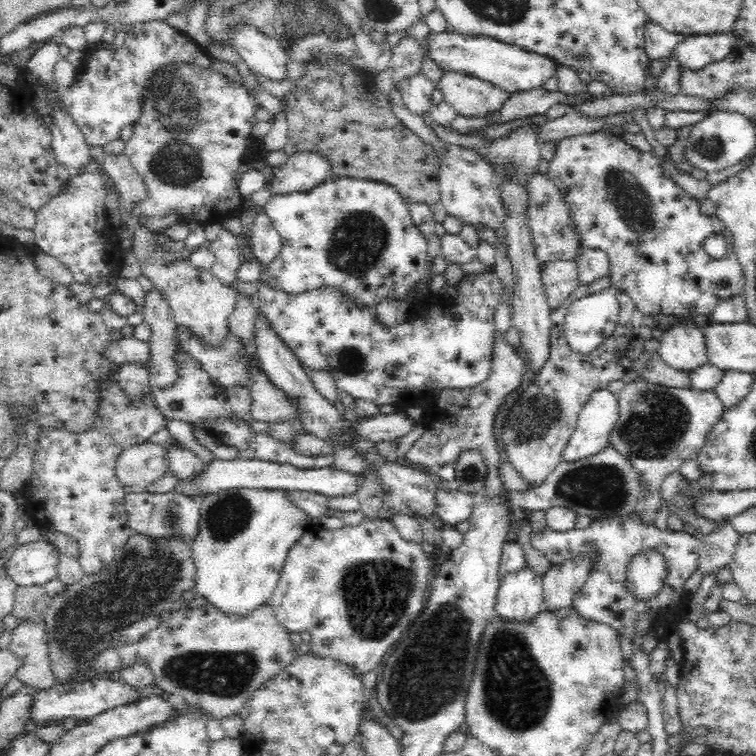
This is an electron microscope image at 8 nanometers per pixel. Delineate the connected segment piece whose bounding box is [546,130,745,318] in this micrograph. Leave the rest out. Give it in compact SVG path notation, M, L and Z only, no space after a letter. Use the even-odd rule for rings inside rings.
M595 131L593 134L571 135L557 143L555 154L550 164L548 164L547 178L552 182L558 193L562 195L562 201L568 207L568 215L572 219L574 231L579 237L580 248L582 250L600 250L608 256L609 276L612 286L630 295L632 302L638 307L643 315L653 316L655 314L680 314L693 318L696 315L711 315L714 307L722 299L743 294L745 276L739 260L732 253L734 238L731 232L722 224L722 221L715 215L705 215L700 211L699 201L692 198L684 189L675 184L670 178L666 178L659 159L648 152L641 152L628 145L621 136L612 136L612 133L605 131ZM710 234L720 234L728 244L728 255L722 258L712 258L704 251L704 240Z

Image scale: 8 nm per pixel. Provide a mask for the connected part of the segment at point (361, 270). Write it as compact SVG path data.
M332 177L314 186L314 189L274 194L263 208L282 240L282 248L278 257L265 265L259 280L273 283L273 286L277 284L288 294L300 294L322 286L340 287L342 291L350 293L356 304L376 306L388 296L408 297L417 281L432 276L434 262L428 261L427 240L411 219L407 202L396 189L382 182Z

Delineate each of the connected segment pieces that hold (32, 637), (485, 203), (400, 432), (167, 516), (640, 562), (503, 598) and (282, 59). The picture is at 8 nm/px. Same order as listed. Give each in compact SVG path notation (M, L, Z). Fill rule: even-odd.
M22 622L11 632L10 650L22 665L16 671L16 678L39 690L52 688L54 675L50 669L49 649L43 622L27 624Z
M450 148L456 160L448 160L444 156L444 164L438 176L440 202L450 216L456 216L463 224L478 224L488 228L503 228L504 205L500 201L500 187L503 178L496 176L497 172L486 163L484 157L465 150L464 148Z
M394 412L390 414L378 413L372 418L352 423L355 434L375 443L396 441L400 436L406 436L419 422L420 420L406 418L404 414Z
M133 489L126 493L125 509L128 517L128 526L138 534L145 534L152 538L170 538L181 536L191 542L198 534L199 502L176 491L165 493L151 493L142 489Z
M653 548L636 552L626 566L626 591L639 602L648 602L666 586L670 562Z
M526 566L501 578L495 614L503 622L530 625L543 612L542 576Z
M244 25L243 27L237 28L237 31L231 38L231 44L233 44L234 50L245 60L250 71L262 75L268 81L272 82L280 82L281 80L287 79L286 65L290 58L287 55L284 45L280 44L275 38L270 38L260 33L254 27Z

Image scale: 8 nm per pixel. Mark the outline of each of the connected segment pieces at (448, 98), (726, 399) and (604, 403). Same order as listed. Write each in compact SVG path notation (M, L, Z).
M443 73L444 76L436 83L436 88L443 92L445 102L458 115L486 117L498 111L510 97L507 90L474 76Z
M724 370L714 393L718 395L718 399L722 401L725 409L730 408L750 393L750 384L752 384L754 378L755 374L748 372Z
M597 389L580 408L575 431L566 443L562 458L579 461L606 448L611 430L619 419L618 398L606 389Z

